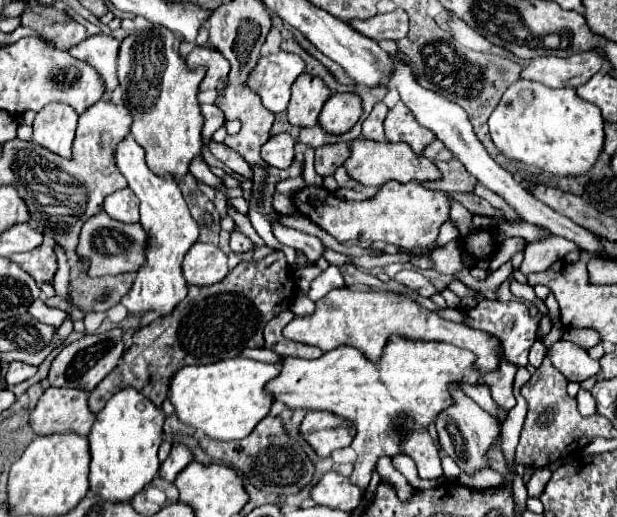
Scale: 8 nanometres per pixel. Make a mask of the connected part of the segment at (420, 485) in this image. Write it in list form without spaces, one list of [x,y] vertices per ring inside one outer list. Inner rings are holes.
[[[395,456],[393,458],[393,466],[411,482],[411,486],[415,486],[417,490],[431,490],[431,488],[437,488],[439,486],[439,480],[421,480],[417,476],[417,470],[415,470],[415,464],[411,458],[407,456]]]

